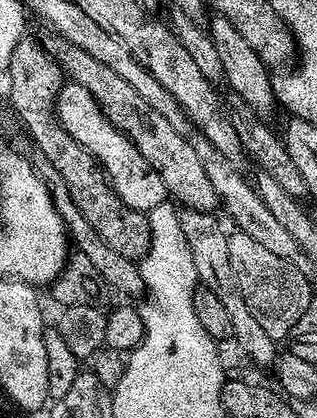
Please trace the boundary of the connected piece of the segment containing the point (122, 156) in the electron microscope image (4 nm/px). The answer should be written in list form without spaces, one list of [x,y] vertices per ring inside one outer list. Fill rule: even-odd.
[[[72,82],[62,83],[57,95],[57,120],[61,123],[61,128],[67,130],[67,134],[71,134],[75,142],[79,142],[79,146],[83,146],[95,157],[115,194],[119,194],[119,198],[124,204],[131,206],[131,210],[148,214],[155,210],[155,206],[166,203],[163,178],[155,174],[147,158],[143,158],[143,154],[135,150],[133,143],[105,117],[91,90]]]

